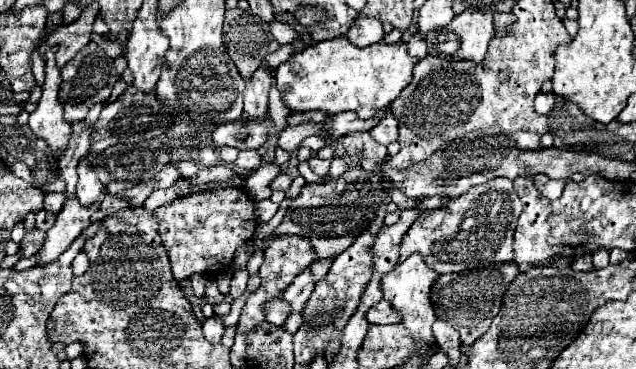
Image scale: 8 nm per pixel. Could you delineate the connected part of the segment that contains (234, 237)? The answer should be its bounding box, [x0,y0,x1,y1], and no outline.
[154,189,258,281]

